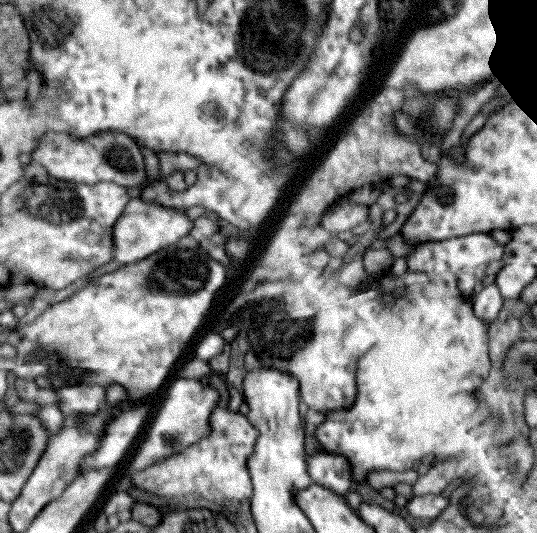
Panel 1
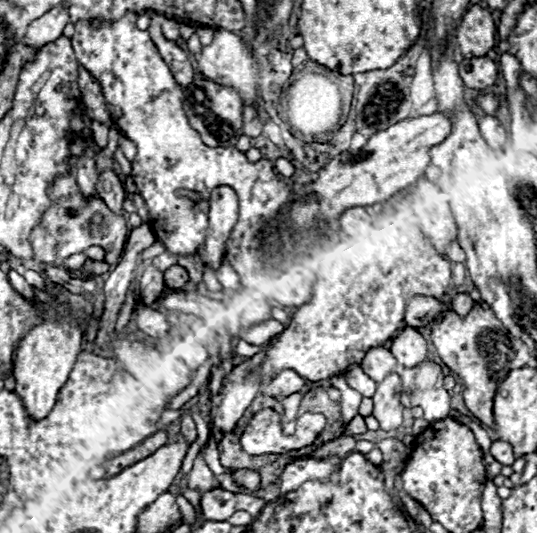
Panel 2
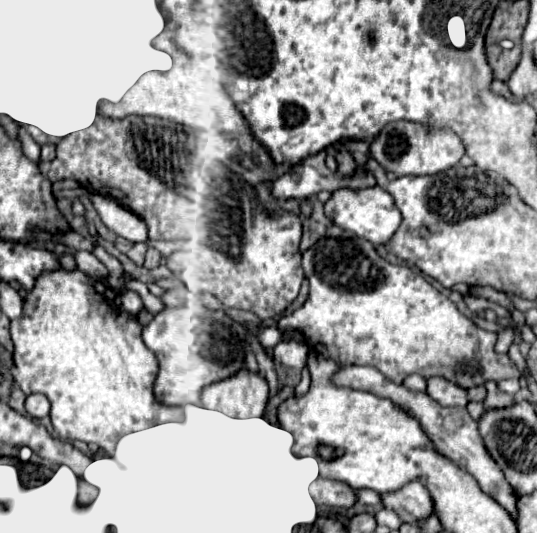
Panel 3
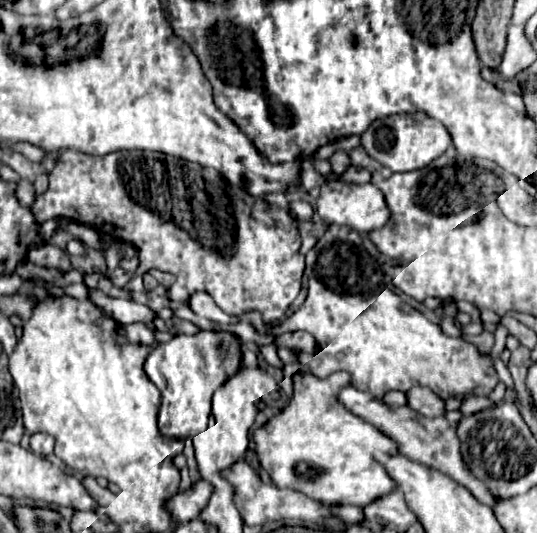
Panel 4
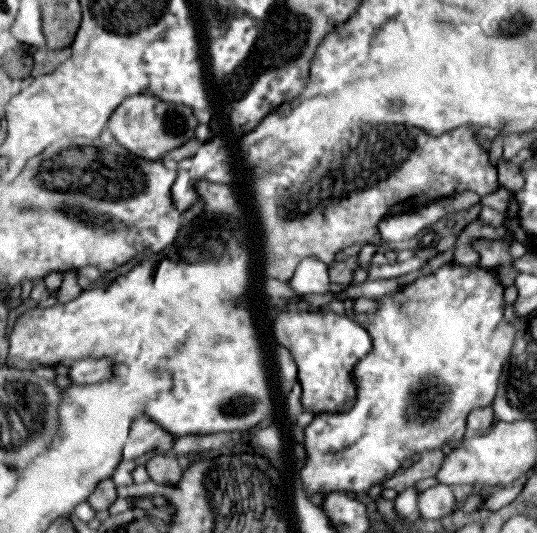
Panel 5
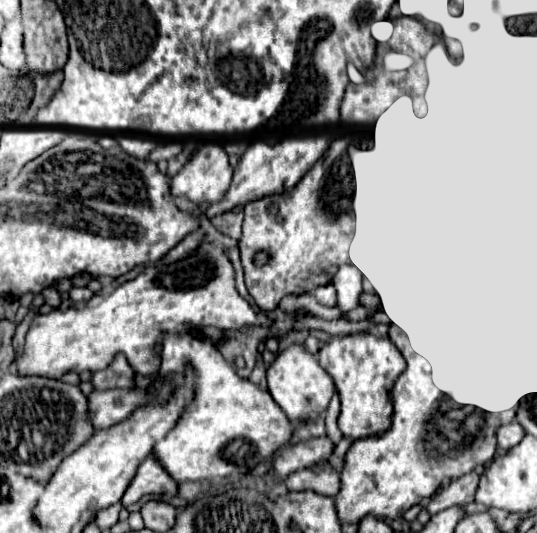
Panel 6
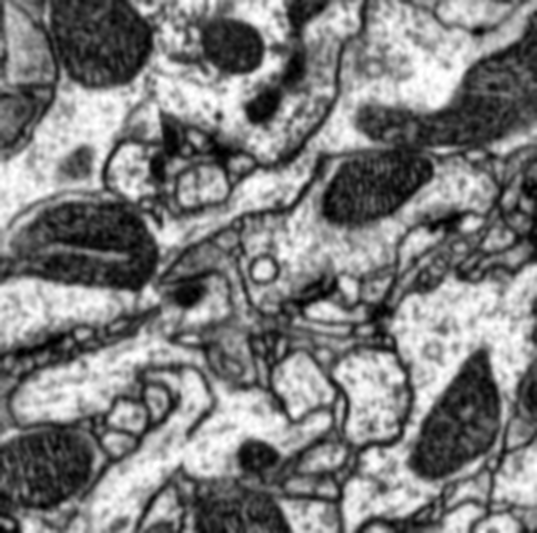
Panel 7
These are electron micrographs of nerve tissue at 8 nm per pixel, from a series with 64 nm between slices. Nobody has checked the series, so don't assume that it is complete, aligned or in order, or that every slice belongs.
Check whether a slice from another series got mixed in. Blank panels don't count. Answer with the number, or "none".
2

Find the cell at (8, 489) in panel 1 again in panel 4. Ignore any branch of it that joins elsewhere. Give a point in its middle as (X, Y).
(494, 443)

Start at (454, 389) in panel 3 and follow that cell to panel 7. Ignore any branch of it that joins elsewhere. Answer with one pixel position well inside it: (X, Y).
(131, 416)

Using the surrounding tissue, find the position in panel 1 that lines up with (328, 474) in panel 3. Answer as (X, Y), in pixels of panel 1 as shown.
(173, 456)

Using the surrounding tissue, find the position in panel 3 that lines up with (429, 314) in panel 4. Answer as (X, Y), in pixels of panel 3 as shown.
(453, 300)

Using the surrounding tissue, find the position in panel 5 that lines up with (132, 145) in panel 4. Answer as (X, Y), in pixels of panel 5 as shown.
(399, 120)

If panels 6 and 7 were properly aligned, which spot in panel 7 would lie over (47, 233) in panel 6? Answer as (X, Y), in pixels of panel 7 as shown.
(47, 287)

